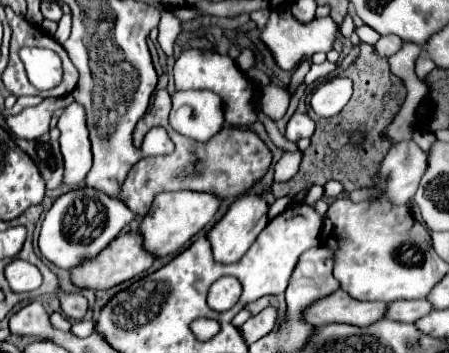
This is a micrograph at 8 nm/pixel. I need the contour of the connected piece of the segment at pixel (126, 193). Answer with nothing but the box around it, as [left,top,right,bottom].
[121,89,273,215]

